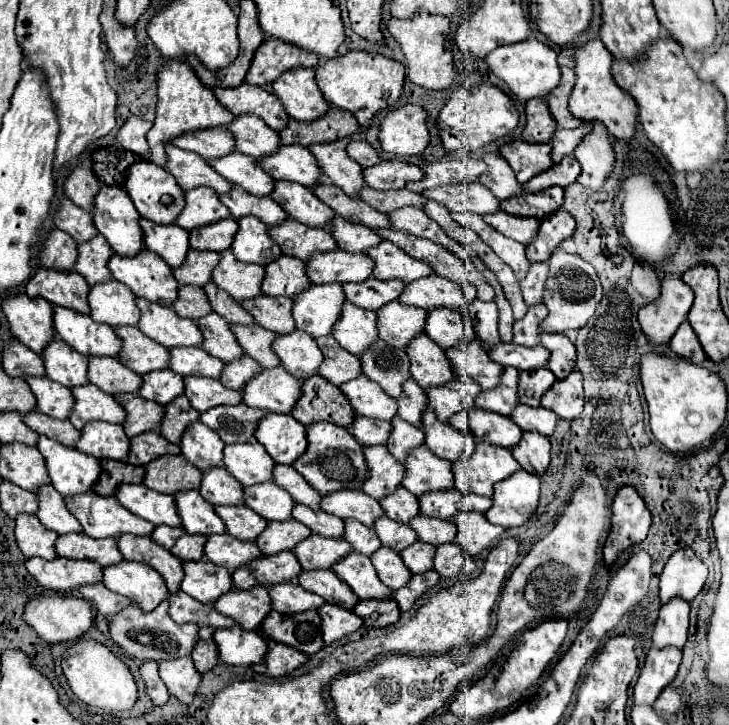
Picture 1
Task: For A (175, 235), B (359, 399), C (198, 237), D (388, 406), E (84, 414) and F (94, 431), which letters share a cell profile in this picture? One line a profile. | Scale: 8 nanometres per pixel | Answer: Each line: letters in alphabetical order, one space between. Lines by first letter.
A
B D
C
E
F

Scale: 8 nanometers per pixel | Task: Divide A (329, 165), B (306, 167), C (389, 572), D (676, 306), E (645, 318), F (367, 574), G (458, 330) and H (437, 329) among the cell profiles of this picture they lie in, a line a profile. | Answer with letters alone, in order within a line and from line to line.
A
B
C
D E
F
G H

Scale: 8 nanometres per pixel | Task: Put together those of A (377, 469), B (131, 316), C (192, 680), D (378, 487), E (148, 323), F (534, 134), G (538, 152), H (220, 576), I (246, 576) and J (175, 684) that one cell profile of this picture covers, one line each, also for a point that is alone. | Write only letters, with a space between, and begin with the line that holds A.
A D
B
C J
E
F
G
H
I

